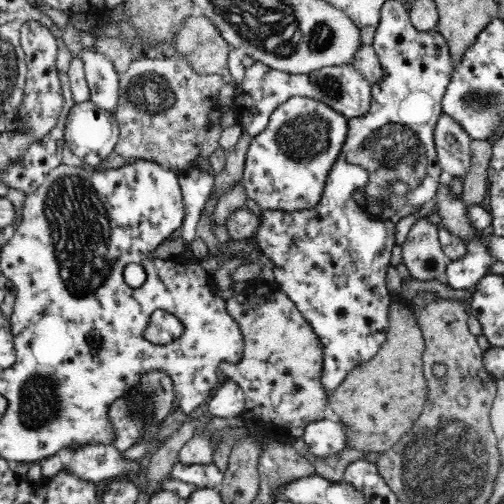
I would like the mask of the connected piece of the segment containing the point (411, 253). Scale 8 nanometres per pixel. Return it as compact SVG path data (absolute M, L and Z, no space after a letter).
M418 217L402 244L403 263L411 279L431 281L445 278L447 266L453 260L443 252L438 230L428 217Z

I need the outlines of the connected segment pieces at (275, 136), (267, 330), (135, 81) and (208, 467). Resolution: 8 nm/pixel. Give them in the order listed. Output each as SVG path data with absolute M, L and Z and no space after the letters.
M292 96L274 110L268 126L252 136L243 168L247 197L262 210L300 212L320 202L328 173L347 137L346 116L307 96Z
M256 287L252 291L232 295L226 300L228 314L238 323L244 337L244 352L237 363L222 362L220 370L241 388L245 396L245 421L260 432L262 438L289 443L303 436L307 424L324 419L328 402L326 389L322 385L323 348L320 339L297 309L297 306L282 290L267 291Z
M143 57L129 64L129 68L119 73L119 95L113 112L119 127L119 139L115 151L126 160L144 159L156 162L172 171L181 171L190 167L202 150L206 132L211 127L211 110L218 108L218 90L225 84L219 74L199 74L194 72L185 58L166 58L150 60Z
M176 461L169 477L182 482L197 484L199 488L219 489L223 482L223 473L213 462L186 464Z

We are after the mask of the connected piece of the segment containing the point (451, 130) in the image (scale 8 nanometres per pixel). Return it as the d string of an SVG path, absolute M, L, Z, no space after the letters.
M444 112L438 117L433 132L435 149L442 172L447 179L464 178L470 166L470 135Z

